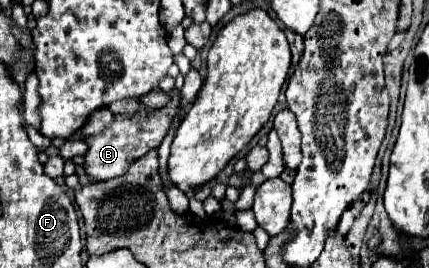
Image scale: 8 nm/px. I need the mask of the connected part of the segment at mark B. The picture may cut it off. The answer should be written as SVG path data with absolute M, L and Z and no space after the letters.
M174 90L174 96L168 102L168 106L160 110L142 108L134 116L114 116L114 122L104 132L96 136L86 136L84 140L88 144L88 152L86 152L84 166L86 166L88 176L96 180L110 180L110 178L122 176L130 168L130 164L140 158L140 154L146 154L148 150L158 148L170 126L170 118L174 118L178 112L178 98L180 98L180 92Z

